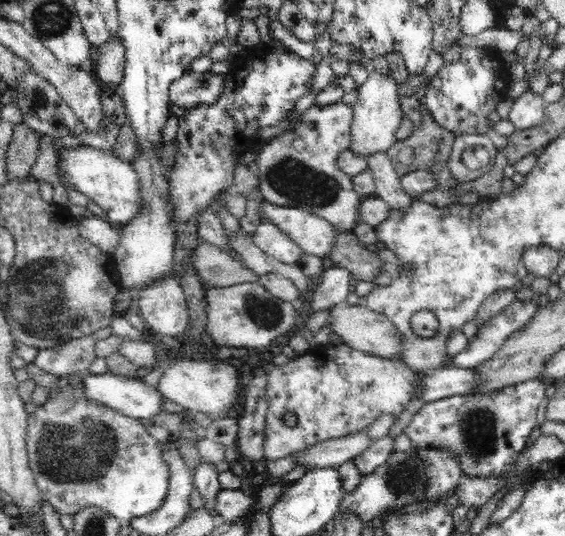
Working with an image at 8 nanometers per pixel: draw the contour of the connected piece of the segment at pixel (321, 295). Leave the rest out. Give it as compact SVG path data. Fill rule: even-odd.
M333 267L321 273L319 283L312 292L311 315L316 311L345 303L349 292L353 291L355 281L345 268Z

